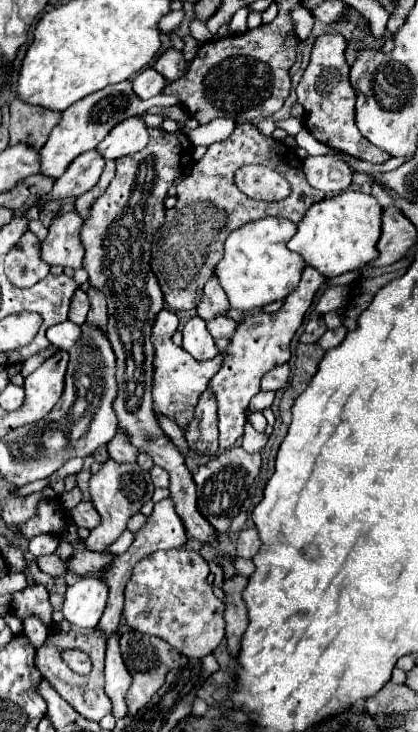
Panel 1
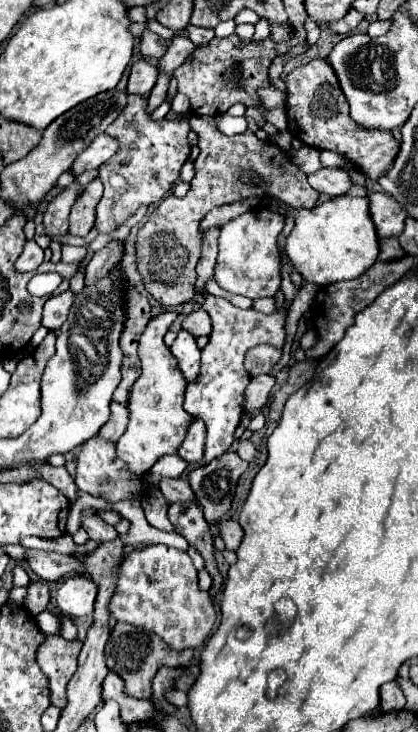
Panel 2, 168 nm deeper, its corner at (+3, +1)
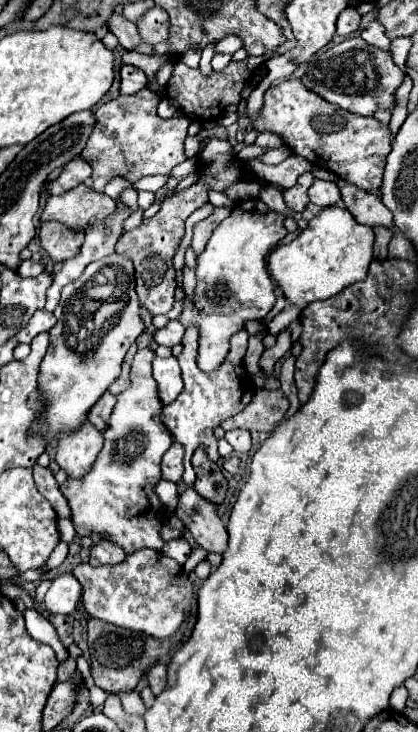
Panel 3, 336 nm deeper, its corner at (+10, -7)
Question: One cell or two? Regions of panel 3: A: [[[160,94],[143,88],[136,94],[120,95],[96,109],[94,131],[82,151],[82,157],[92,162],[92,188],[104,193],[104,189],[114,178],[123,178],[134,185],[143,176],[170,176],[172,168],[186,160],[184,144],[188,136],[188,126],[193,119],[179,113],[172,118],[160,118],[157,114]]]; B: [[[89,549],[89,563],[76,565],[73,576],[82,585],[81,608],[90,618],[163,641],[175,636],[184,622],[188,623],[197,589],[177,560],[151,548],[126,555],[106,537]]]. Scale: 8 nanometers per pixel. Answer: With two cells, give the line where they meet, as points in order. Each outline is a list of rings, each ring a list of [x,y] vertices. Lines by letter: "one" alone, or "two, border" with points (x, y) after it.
A: one
B: two, border (127, 555), (121, 561), (114, 564), (92, 566), (88, 563)

